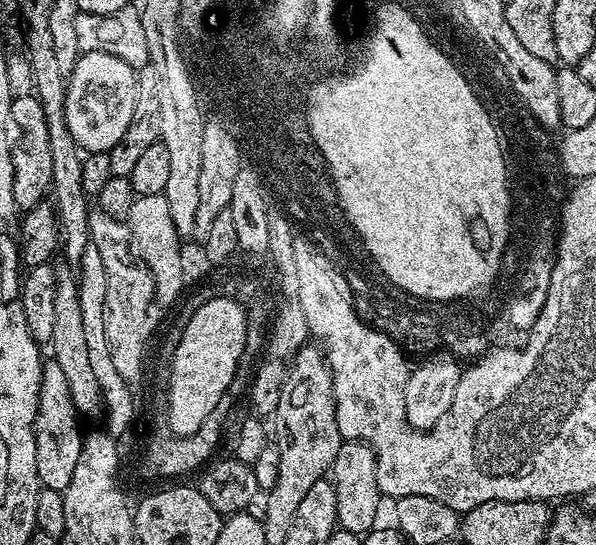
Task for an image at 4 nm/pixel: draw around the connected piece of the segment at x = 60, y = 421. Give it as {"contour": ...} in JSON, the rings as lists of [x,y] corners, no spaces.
{"contour":[[[55,361],[45,362],[40,380],[40,400],[36,410],[36,464],[41,484],[55,491],[63,492],[74,477],[74,465],[78,465],[84,435],[80,431],[81,420],[72,404],[66,377]]]}

